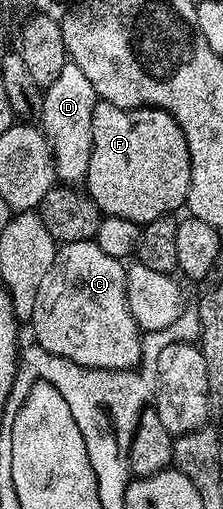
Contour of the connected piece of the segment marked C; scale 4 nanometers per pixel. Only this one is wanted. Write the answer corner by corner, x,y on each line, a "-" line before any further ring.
87,239
86,241
74,241
57,246
54,265
50,265
50,270
46,272
46,277
42,277
42,285
38,288
38,297
34,297
34,313
30,320
32,331
36,334
34,339
35,346
46,349
46,353
54,353
66,361
74,361
74,365
82,365
90,369
102,369
103,371
130,371
141,366
140,354
143,353
144,347
140,344
142,332
140,326
134,321
130,313
130,305
126,301
126,267
123,262
98,249
95,241

